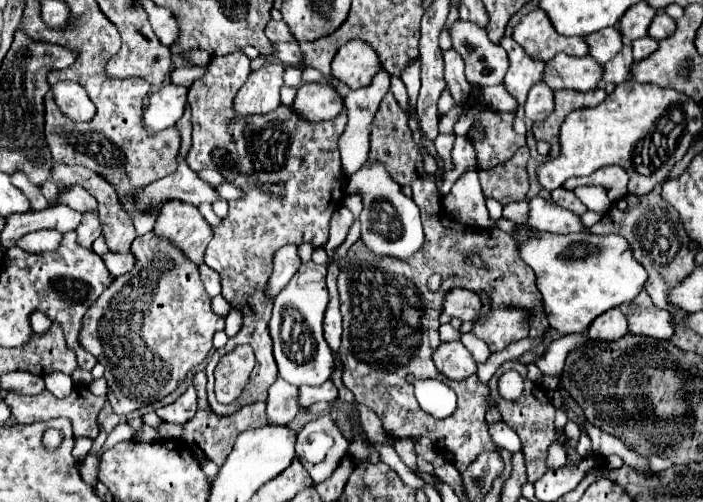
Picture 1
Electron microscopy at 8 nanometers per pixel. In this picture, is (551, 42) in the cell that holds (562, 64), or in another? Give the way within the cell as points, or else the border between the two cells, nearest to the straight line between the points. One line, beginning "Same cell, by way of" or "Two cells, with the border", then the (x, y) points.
Two cells, with the border (545, 63), (549, 62), (552, 58), (555, 58), (559, 53), (568, 54), (568, 56), (575, 56), (578, 58), (589, 55)

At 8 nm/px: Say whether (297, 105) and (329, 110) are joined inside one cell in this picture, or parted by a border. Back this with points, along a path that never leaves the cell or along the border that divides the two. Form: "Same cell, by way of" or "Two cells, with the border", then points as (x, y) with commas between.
Same cell, by way of (313, 105)

